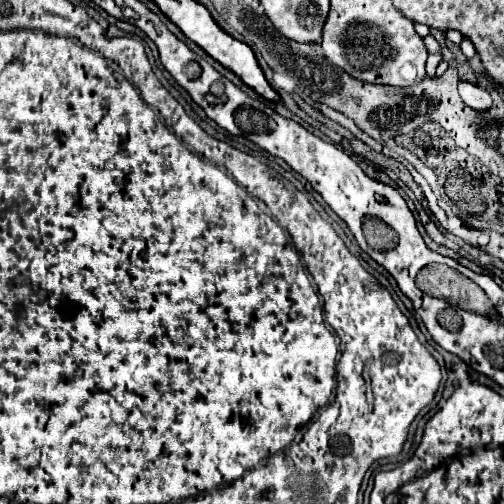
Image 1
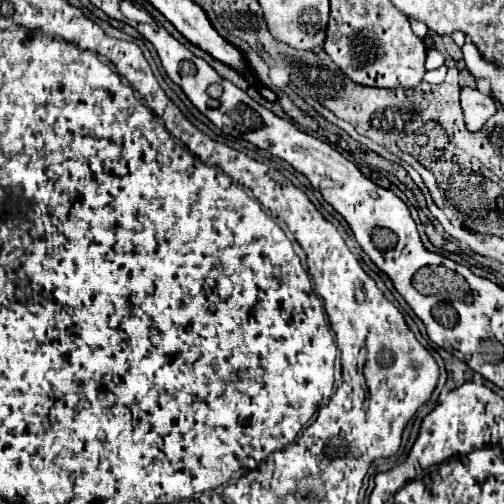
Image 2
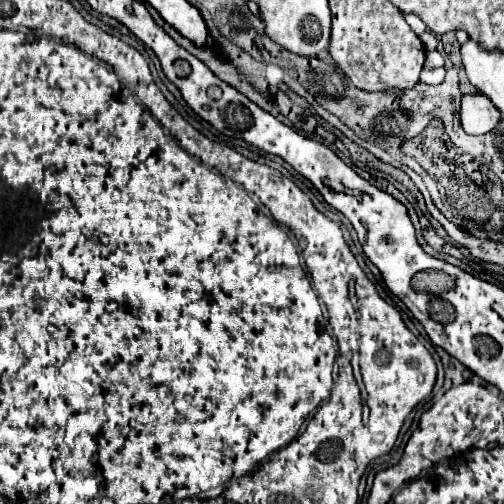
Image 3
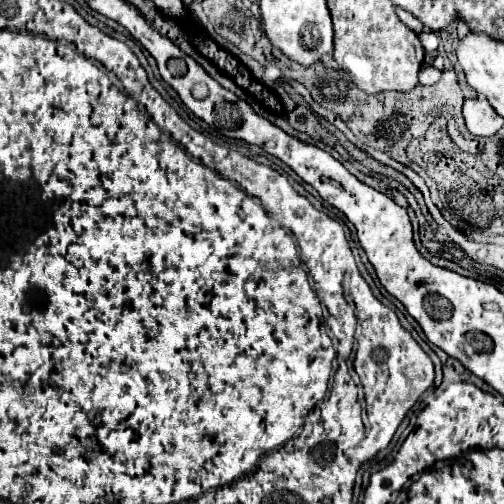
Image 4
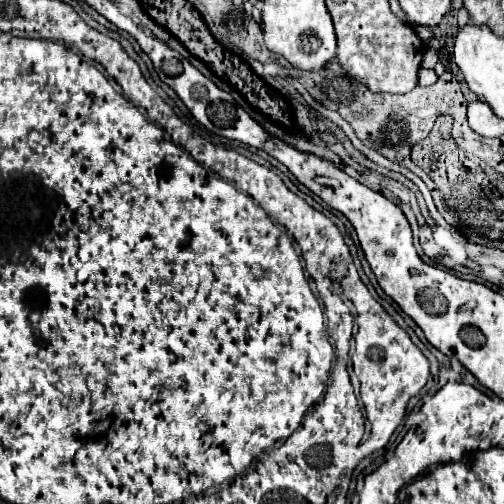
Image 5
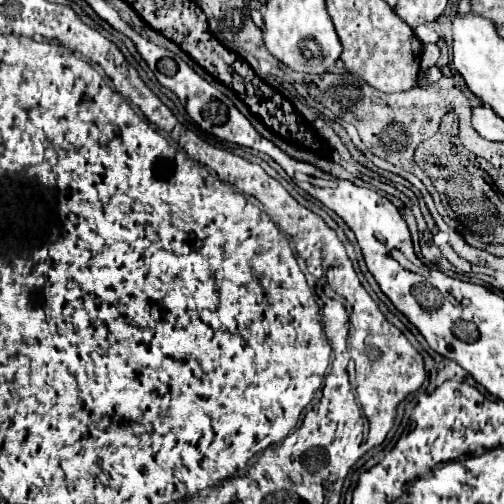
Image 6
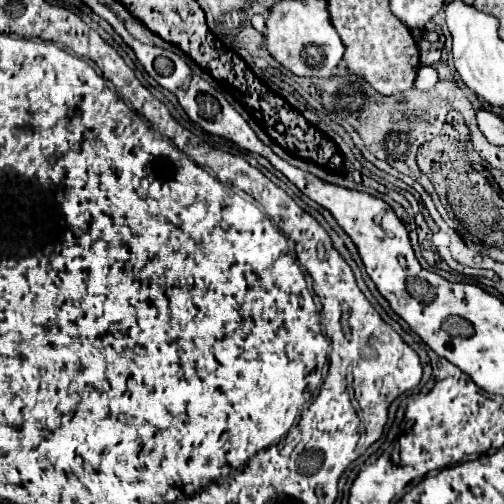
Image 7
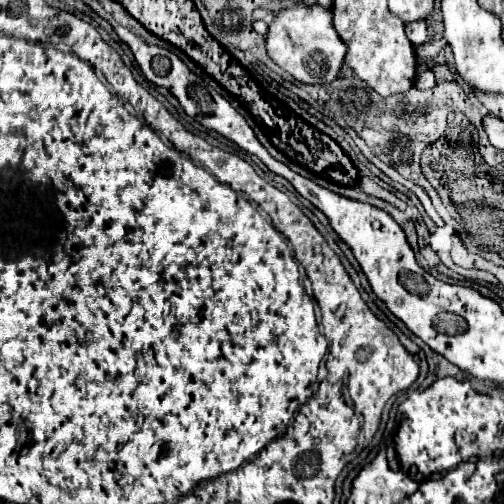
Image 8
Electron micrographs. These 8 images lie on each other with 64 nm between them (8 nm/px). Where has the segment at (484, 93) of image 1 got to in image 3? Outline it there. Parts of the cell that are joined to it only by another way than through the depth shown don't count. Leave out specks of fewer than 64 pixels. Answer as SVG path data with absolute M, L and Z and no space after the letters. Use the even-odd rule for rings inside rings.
M480 92L462 96L460 116L462 116L462 128L468 134L486 134L500 120L498 108L488 100L488 96Z

